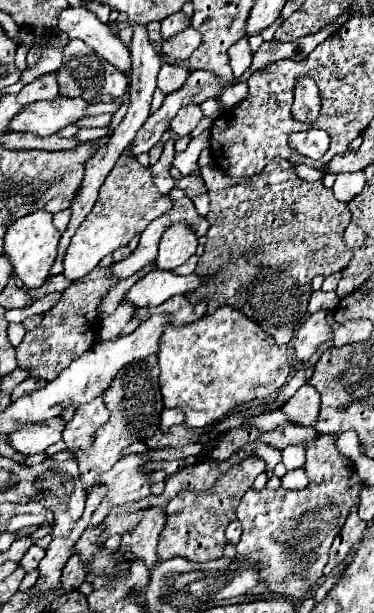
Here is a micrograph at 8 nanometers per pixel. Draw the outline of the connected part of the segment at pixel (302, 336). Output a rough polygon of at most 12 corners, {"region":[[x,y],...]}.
{"region":[[313,313],[297,331],[297,359],[307,361],[331,339],[327,315]]}

